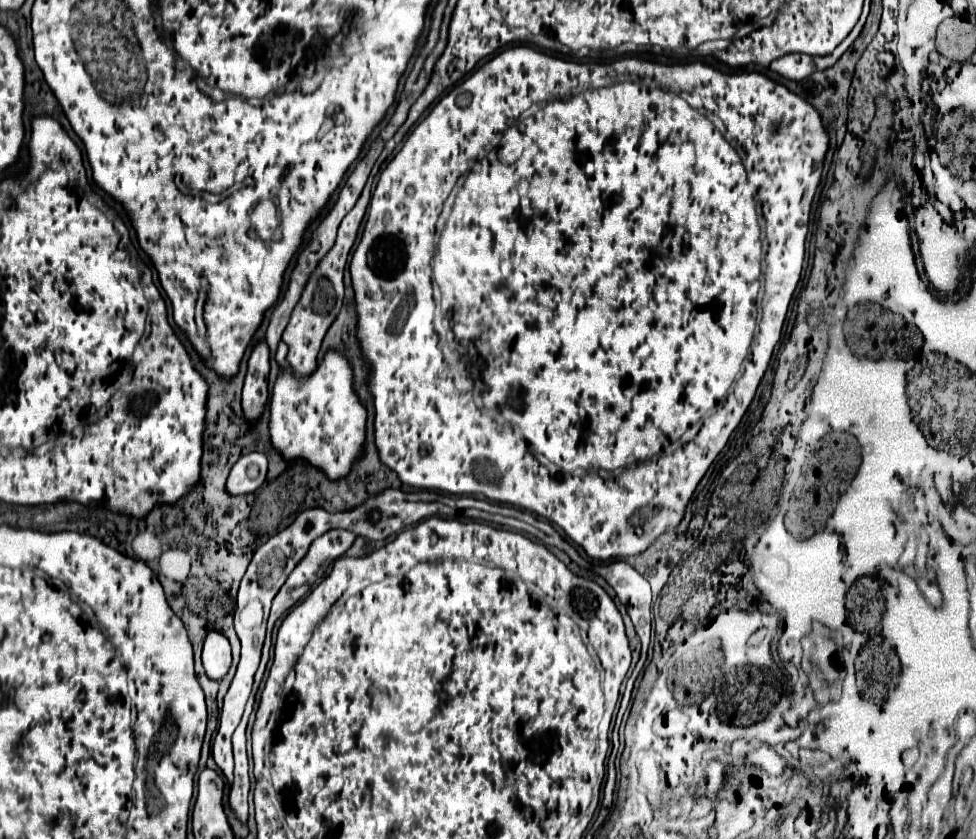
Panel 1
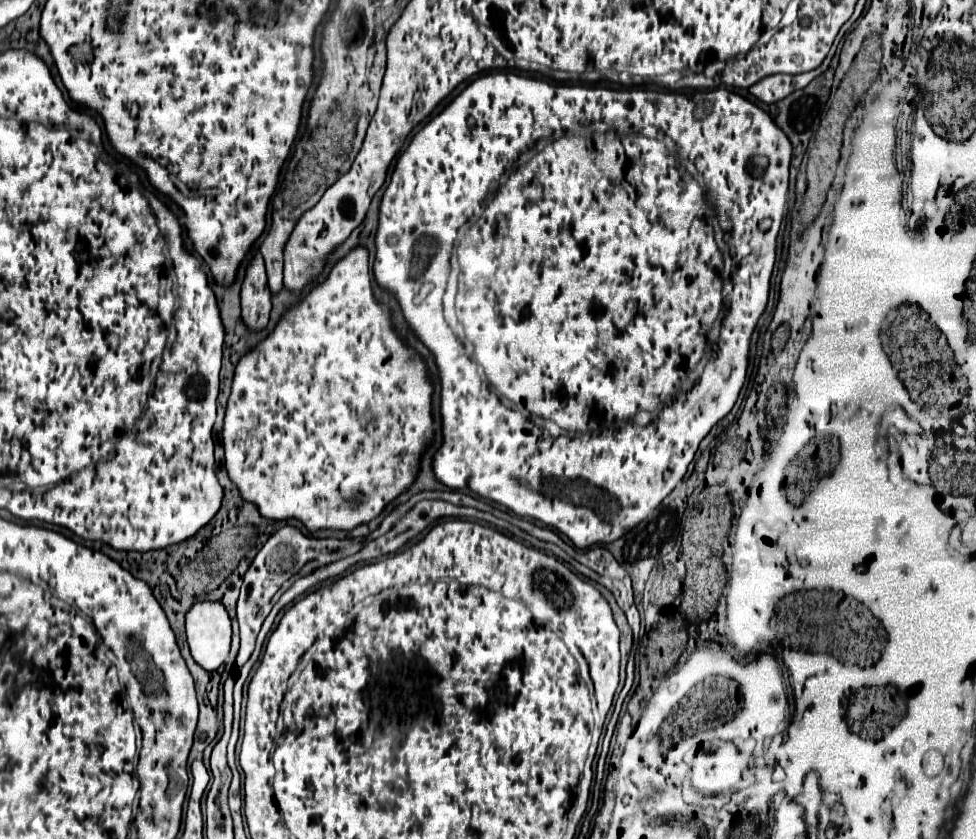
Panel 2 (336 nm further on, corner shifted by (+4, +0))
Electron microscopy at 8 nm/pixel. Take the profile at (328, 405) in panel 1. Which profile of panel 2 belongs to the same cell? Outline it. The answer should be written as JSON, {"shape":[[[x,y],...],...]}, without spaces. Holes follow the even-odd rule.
{"shape":[[[355,248],[335,264],[335,268],[331,270],[331,274],[323,284],[313,286],[313,290],[299,306],[285,312],[285,316],[275,326],[269,338],[257,344],[255,350],[245,354],[237,364],[231,396],[227,402],[225,422],[223,422],[223,448],[225,448],[225,466],[229,478],[241,490],[243,500],[253,502],[265,518],[275,518],[275,520],[297,518],[311,532],[321,528],[353,530],[357,524],[365,524],[373,520],[393,498],[397,498],[415,480],[419,470],[419,456],[433,438],[431,394],[433,394],[433,386],[431,380],[427,378],[427,368],[423,360],[411,348],[403,346],[403,342],[391,328],[389,312],[373,298],[371,278],[369,278],[369,252],[365,248]]]}

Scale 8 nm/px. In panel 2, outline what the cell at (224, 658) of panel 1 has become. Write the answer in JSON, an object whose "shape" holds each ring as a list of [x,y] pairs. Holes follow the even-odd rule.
{"shape":[[[197,602],[187,612],[187,642],[191,656],[205,670],[217,670],[231,644],[231,620],[219,602]]]}

